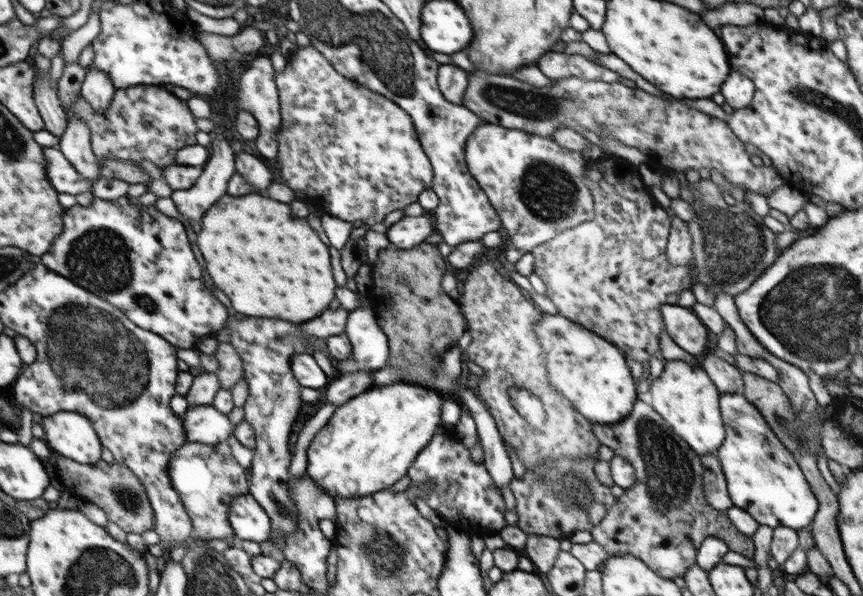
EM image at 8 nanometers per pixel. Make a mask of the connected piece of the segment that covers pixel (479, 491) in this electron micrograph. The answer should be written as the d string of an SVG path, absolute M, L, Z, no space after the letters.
M440 430L432 437L428 446L420 451L407 474L412 485L417 487L423 487L428 481L433 484L433 488L425 494L424 500L436 512L438 522L452 523L472 533L479 528L491 528L498 532L507 525L504 519L504 512L507 510L504 497L486 465L472 460L469 448L444 431Z

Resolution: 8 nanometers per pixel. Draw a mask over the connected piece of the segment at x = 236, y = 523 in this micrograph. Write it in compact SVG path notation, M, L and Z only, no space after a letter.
M250 493L232 499L230 517L238 539L262 544L271 535L272 523L266 509Z

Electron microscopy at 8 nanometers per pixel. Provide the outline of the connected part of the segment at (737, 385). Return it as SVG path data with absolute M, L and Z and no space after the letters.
M714 351L706 353L706 359L701 367L708 373L719 392L738 393L742 391L743 373L734 365L716 357Z

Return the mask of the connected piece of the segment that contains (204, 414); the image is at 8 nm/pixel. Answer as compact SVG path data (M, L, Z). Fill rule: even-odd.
M192 406L184 414L188 440L202 444L226 443L233 432L232 423L226 414L212 406Z

